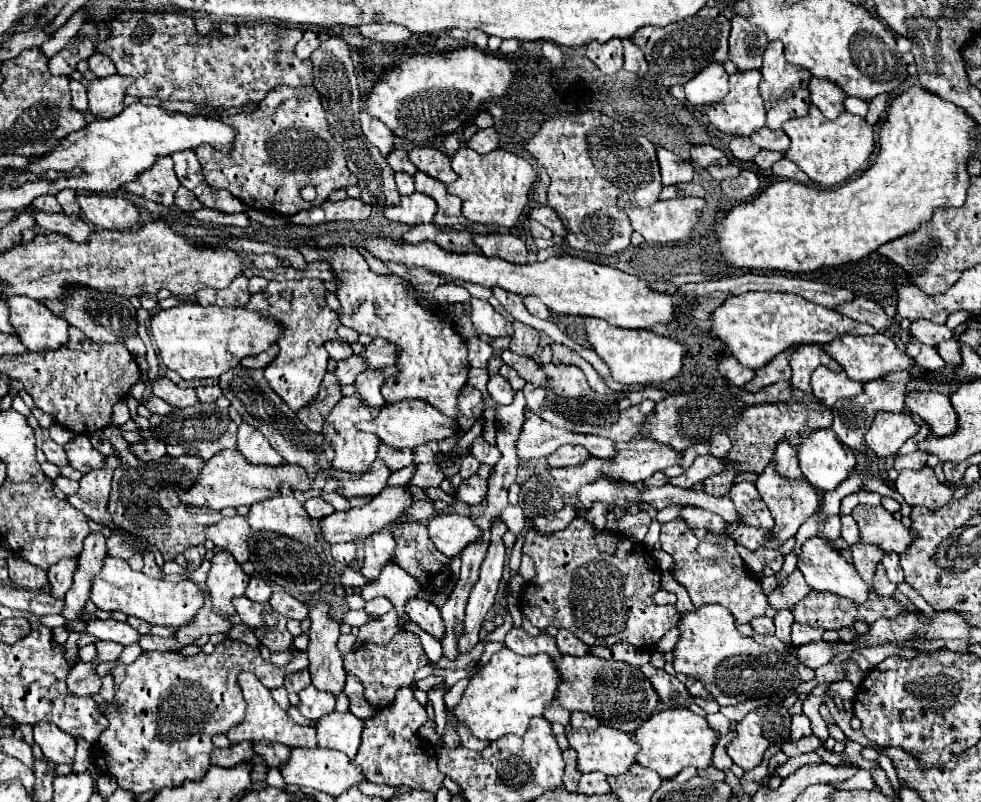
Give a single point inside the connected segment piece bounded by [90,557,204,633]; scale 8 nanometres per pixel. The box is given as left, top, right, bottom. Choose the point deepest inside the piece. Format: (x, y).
(118, 588)

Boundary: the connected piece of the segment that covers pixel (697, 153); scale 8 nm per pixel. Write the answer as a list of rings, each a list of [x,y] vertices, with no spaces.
[[[694,145],[690,153],[692,153],[692,161],[694,161],[696,165],[700,165],[700,167],[728,165],[728,163],[730,163],[728,157],[726,157],[720,149],[716,149],[716,147],[712,147],[712,145]]]

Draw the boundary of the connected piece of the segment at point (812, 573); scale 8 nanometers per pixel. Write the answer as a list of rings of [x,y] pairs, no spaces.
[[[814,537],[814,539],[808,539],[802,547],[802,553],[798,555],[798,569],[802,571],[806,583],[816,589],[816,591],[830,591],[838,597],[844,597],[852,603],[864,603],[868,599],[868,593],[870,593],[870,587],[868,583],[858,575],[858,571],[838,553],[830,547],[828,541],[824,541],[822,537]]]

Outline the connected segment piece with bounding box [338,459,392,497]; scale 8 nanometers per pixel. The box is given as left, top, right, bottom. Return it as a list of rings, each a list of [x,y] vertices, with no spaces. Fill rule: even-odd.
[[[376,459],[358,481],[342,481],[338,493],[344,497],[376,497],[386,487],[390,475],[392,471],[386,467],[386,463],[382,463],[382,459]]]

